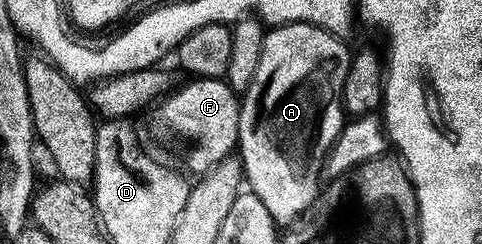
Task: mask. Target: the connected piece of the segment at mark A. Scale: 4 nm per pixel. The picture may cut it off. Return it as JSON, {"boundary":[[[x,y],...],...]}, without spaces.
{"boundary":[[[287,22],[285,26],[275,26],[267,29],[262,39],[260,64],[256,68],[256,76],[252,80],[250,87],[246,89],[246,93],[241,95],[240,98],[240,109],[238,111],[238,145],[236,150],[242,159],[244,178],[248,186],[250,182],[249,189],[262,201],[264,208],[268,208],[268,212],[272,216],[274,223],[282,228],[289,226],[295,217],[301,214],[305,207],[312,205],[314,199],[318,197],[320,193],[318,174],[320,178],[324,170],[326,153],[330,151],[330,145],[333,144],[330,138],[336,141],[338,137],[334,134],[334,130],[340,132],[344,125],[342,85],[346,79],[346,73],[350,71],[352,50],[349,50],[338,38],[341,37],[339,37],[337,33],[323,30],[321,26],[314,26],[311,22]]]}

